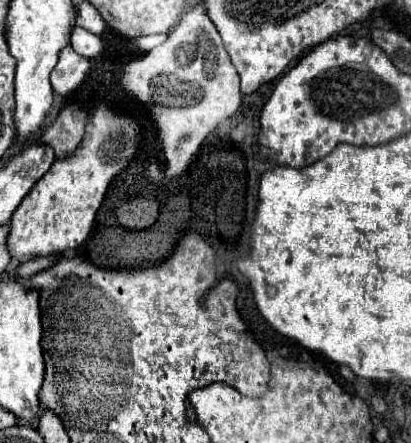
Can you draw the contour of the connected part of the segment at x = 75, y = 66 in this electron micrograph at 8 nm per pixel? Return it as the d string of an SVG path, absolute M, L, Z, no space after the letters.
M65 47L59 53L59 63L55 65L55 69L51 73L53 91L61 97L69 95L71 91L75 91L81 85L87 71L89 71L89 59L75 53L73 47Z

